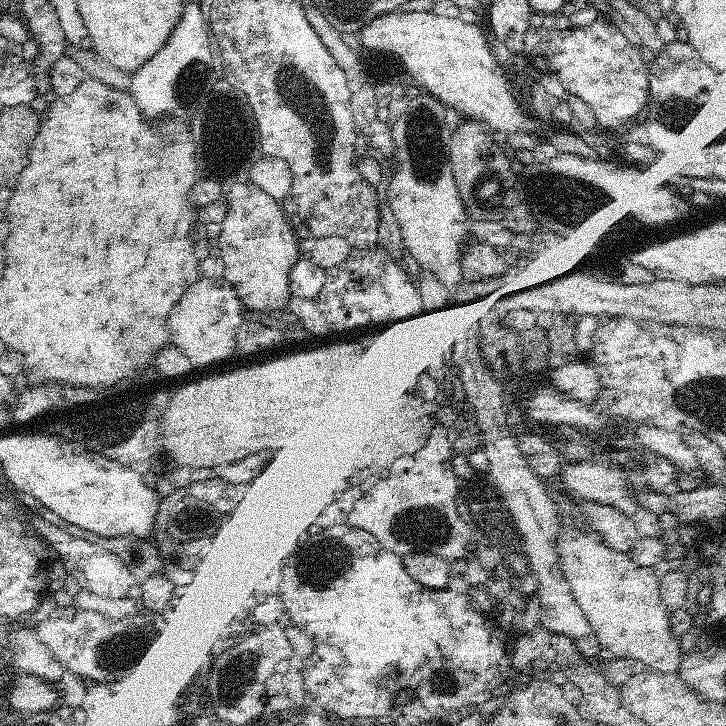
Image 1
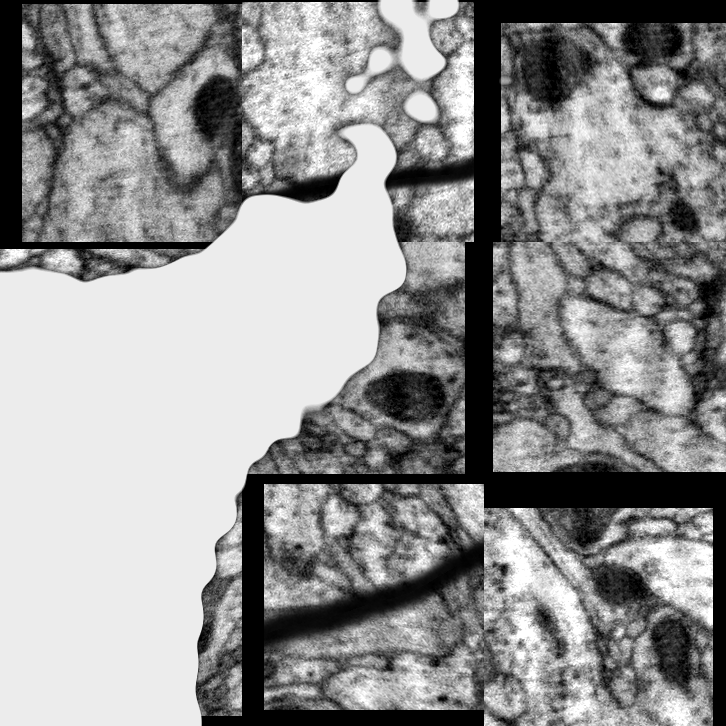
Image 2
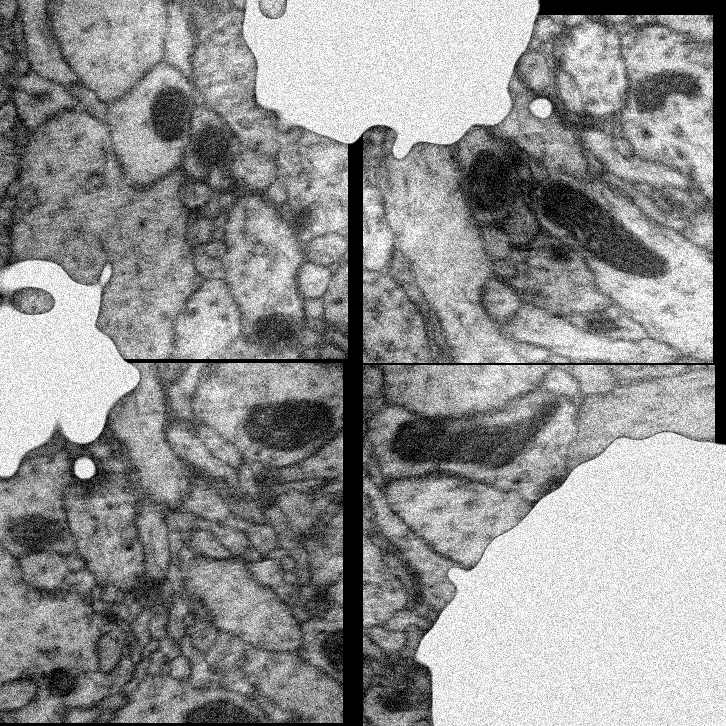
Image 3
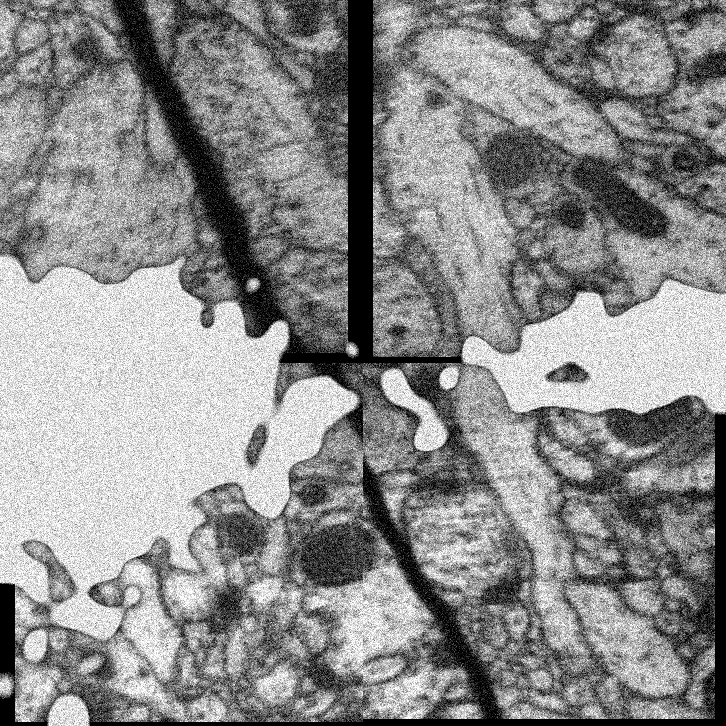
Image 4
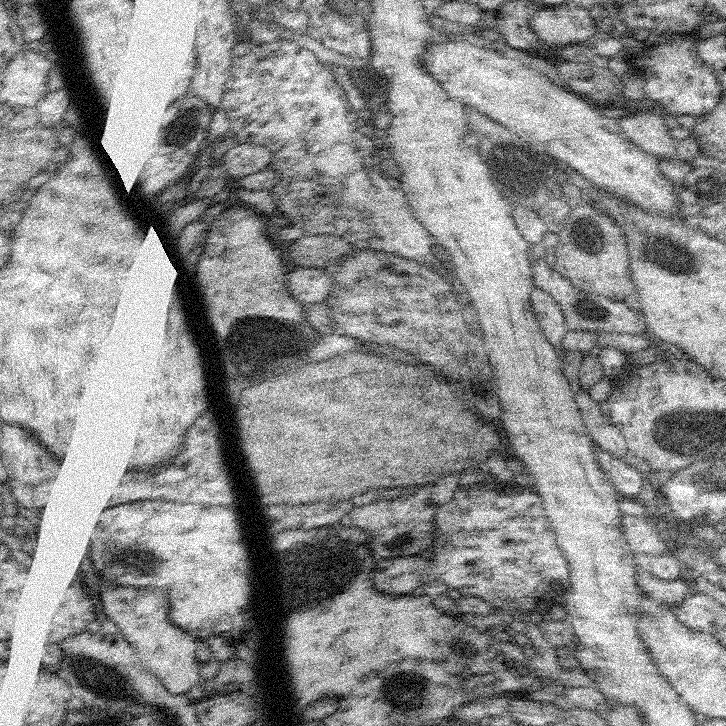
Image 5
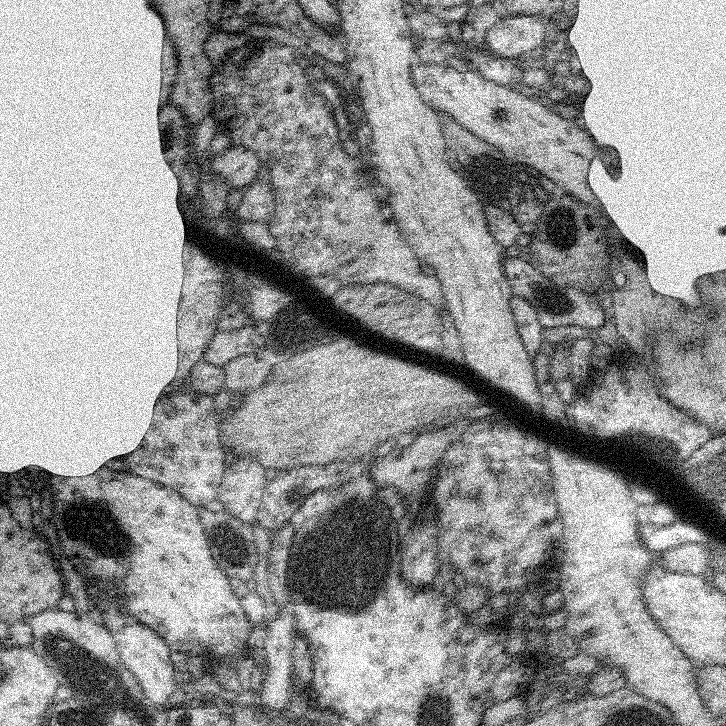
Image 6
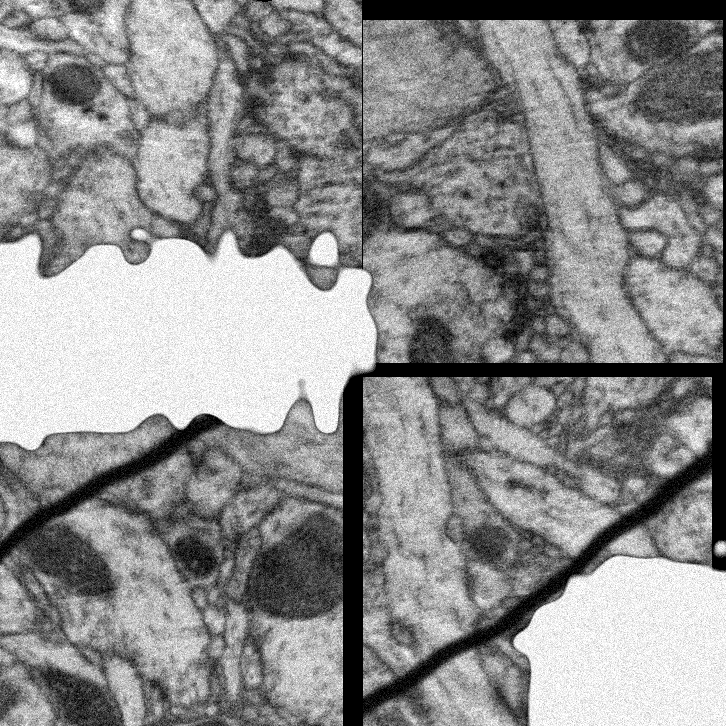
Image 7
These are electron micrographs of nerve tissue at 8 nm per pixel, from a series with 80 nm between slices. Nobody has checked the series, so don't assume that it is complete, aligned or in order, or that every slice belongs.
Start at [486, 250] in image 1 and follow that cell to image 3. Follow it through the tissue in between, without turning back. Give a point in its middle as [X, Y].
[499, 299]

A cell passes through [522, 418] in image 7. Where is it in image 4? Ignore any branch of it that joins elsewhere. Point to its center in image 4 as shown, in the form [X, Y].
[557, 4]

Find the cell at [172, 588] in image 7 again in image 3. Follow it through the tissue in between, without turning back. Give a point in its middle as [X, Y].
[492, 530]

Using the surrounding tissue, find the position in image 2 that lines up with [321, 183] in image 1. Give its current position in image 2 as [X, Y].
[563, 706]

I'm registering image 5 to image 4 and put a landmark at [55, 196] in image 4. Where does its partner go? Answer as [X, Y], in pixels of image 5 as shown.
[56, 192]

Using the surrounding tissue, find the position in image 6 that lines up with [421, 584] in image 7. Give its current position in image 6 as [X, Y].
[438, 222]

